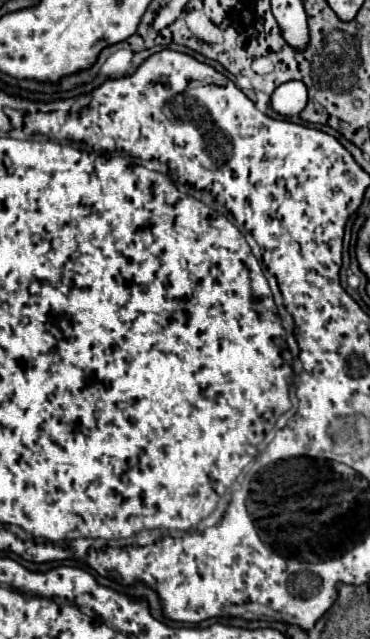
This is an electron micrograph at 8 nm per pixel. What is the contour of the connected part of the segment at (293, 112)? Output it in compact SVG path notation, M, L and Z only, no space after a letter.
M288 81L282 83L270 97L270 105L276 113L286 115L286 117L296 117L300 111L306 107L308 95L306 95L306 85L298 81Z

